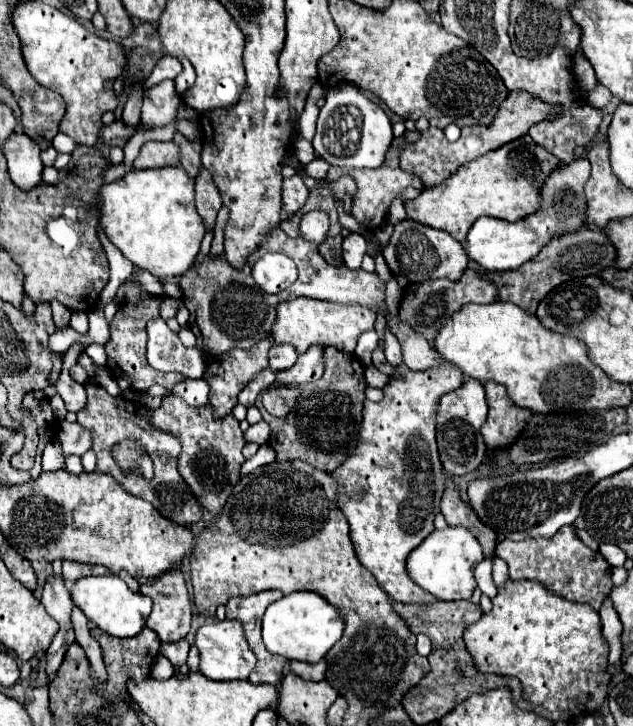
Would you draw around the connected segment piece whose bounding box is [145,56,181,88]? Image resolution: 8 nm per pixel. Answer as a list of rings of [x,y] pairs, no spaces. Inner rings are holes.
[[[163,56],[163,58],[157,62],[153,74],[147,78],[145,88],[157,84],[159,80],[167,80],[167,78],[173,80],[173,78],[177,78],[179,74],[181,74],[181,62],[179,62],[177,58],[173,58],[173,56]]]

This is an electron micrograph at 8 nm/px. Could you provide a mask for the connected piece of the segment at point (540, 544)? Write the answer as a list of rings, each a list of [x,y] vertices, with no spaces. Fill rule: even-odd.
[[[563,526],[551,538],[525,538],[521,542],[501,540],[495,548],[495,556],[507,564],[513,580],[535,580],[551,594],[571,602],[589,604],[593,610],[601,608],[601,602],[613,588],[611,566],[605,562],[605,558],[601,558],[599,552],[587,548],[579,540],[575,526]]]

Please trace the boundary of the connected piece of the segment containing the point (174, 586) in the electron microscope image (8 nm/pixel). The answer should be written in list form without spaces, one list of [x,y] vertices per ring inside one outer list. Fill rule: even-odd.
[[[179,566],[165,570],[155,580],[143,582],[139,592],[153,598],[153,612],[147,618],[147,628],[151,628],[161,642],[185,638],[191,628],[191,602]]]

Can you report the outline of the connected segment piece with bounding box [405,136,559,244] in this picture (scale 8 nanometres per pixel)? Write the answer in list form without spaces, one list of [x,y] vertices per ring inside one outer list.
[[[529,136],[517,138],[457,168],[457,172],[451,174],[449,180],[433,188],[425,188],[419,194],[419,198],[407,200],[405,202],[407,218],[437,230],[445,230],[463,244],[471,224],[479,216],[517,222],[517,218],[525,218],[527,214],[533,214],[539,208],[541,182],[557,166],[559,160],[553,154],[549,154],[545,148],[535,146],[535,142]]]

